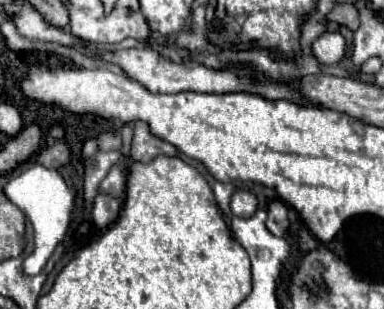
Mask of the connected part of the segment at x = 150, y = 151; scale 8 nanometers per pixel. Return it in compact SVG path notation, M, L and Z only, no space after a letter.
M136 122L130 154L132 154L132 160L136 160L136 162L152 162L156 156L162 156L162 154L164 156L178 156L178 150L172 144L152 136L150 128L144 122Z

